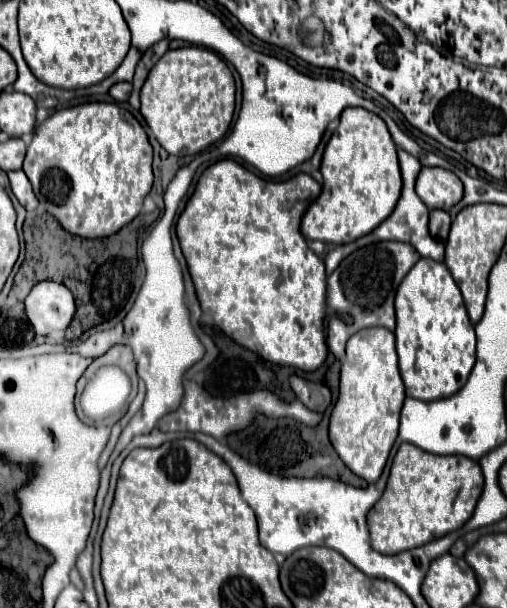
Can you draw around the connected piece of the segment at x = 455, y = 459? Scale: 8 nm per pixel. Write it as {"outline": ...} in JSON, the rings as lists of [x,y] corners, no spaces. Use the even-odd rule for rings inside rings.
{"outline":[[[401,443],[385,491],[367,513],[371,547],[379,553],[395,555],[459,529],[473,515],[481,491],[483,475],[475,459],[463,455],[433,455],[411,443]]]}

